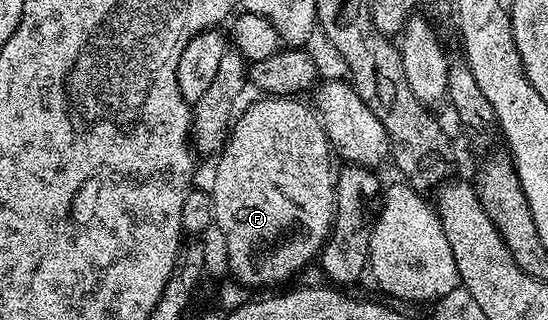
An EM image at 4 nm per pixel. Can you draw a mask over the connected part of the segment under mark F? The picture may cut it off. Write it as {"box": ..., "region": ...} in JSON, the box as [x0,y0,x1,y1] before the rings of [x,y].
{"box":[210,95,336,290],"region":[[[269,95],[250,105],[244,113],[241,111],[231,125],[224,151],[217,159],[220,161],[216,164],[216,173],[212,176],[210,195],[212,207],[216,209],[214,224],[224,231],[224,240],[228,243],[228,268],[241,285],[252,290],[267,284],[284,284],[311,260],[313,263],[327,244],[336,219],[334,149],[328,143],[328,131],[319,115],[298,99]]]}

